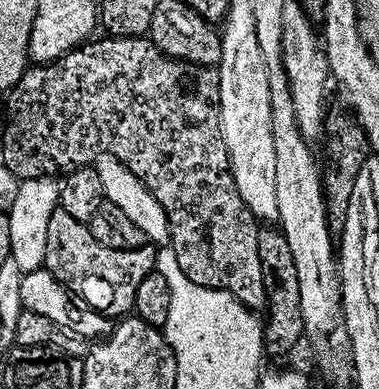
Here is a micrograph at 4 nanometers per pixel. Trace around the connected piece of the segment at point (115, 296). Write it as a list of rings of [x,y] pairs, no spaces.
[[[57,208],[50,215],[50,221],[46,223],[46,255],[44,256],[43,268],[47,269],[48,272],[55,275],[56,278],[60,280],[60,284],[65,285],[71,293],[75,293],[84,302],[90,306],[91,309],[97,309],[99,313],[103,313],[105,317],[109,319],[119,318],[121,315],[128,315],[133,312],[136,308],[136,292],[138,291],[138,283],[142,283],[142,279],[146,279],[146,275],[153,272],[154,266],[156,264],[156,249],[153,248],[151,244],[143,245],[137,249],[111,249],[106,247],[102,243],[98,243],[98,239],[94,239],[94,235],[88,230],[87,224],[85,222],[74,219],[74,215],[69,215],[65,209]]]

